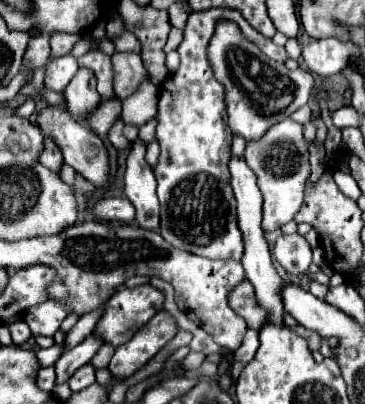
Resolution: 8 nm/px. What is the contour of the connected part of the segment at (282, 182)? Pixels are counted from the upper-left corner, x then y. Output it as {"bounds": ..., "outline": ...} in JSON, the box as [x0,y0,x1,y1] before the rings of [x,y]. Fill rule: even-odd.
{"bounds":[245,117,311,231],"outline":[[[289,117],[273,125],[259,141],[247,143],[245,161],[257,175],[257,185],[263,195],[263,231],[279,229],[299,211],[303,203],[303,189],[311,175],[307,141],[303,139],[301,125]]]}

